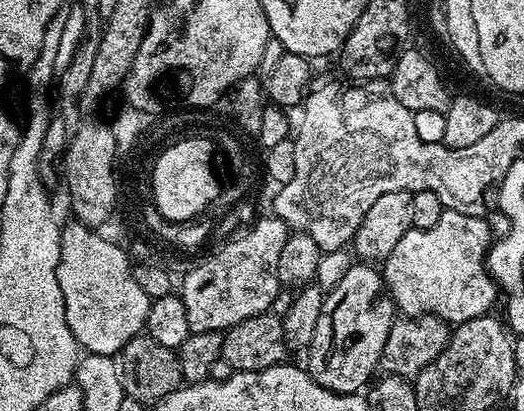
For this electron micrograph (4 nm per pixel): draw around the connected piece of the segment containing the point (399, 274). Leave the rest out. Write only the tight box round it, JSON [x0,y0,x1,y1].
[380,209,500,326]

